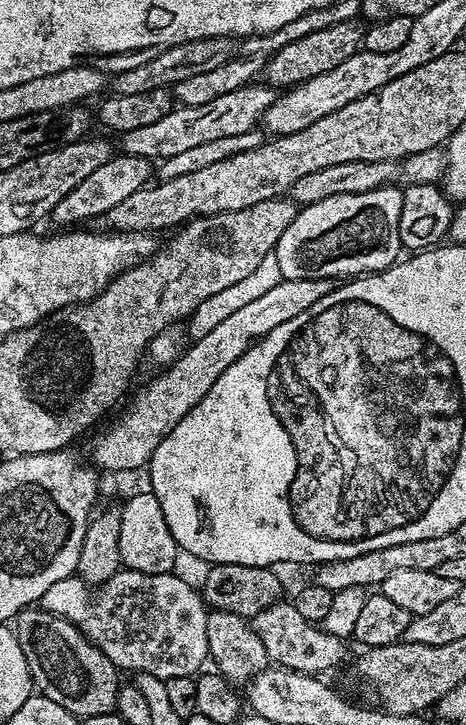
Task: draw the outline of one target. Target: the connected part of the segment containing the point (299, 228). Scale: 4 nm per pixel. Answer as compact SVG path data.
M385 186L362 194L342 193L338 196L322 198L313 204L303 205L276 242L274 263L281 277L285 281L359 278L392 267L394 263L392 255L395 254L396 248L398 249L398 240L393 233L392 236L388 233L391 231L383 215L386 212L396 212L396 208L402 210L403 201L404 193L400 188Z

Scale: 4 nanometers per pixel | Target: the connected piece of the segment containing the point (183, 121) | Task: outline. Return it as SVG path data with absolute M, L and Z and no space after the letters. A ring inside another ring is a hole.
M252 84L238 91L231 91L221 98L198 107L188 105L178 106L177 109L153 119L150 126L139 127L138 130L125 132L121 135L121 151L125 155L146 157L151 160L161 160L181 154L186 150L201 146L219 138L240 138L261 121L261 116L274 102L276 92L266 84Z

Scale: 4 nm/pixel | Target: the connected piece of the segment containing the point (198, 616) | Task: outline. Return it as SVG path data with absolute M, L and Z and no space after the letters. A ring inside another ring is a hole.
M113 573L102 584L86 585L86 608L84 616L71 618L75 625L89 641L98 647L119 671L134 670L133 672L150 672L160 679L176 677L191 677L199 673L204 660L207 661L205 624L207 609L195 604L186 610L183 624L172 620L168 612L161 609L154 592L130 588L122 590L114 584L116 575ZM184 627L186 640L178 640L175 632Z

